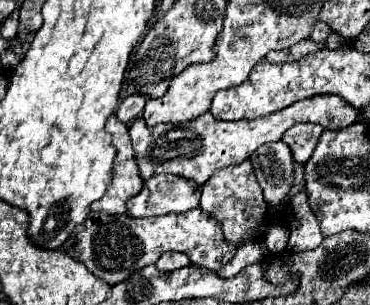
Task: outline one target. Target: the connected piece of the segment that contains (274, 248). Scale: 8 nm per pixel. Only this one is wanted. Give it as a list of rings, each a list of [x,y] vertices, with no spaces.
[[[281,225],[273,227],[269,233],[267,233],[267,239],[265,239],[265,245],[271,253],[281,253],[285,247],[287,247],[287,239],[289,239],[289,231]]]

